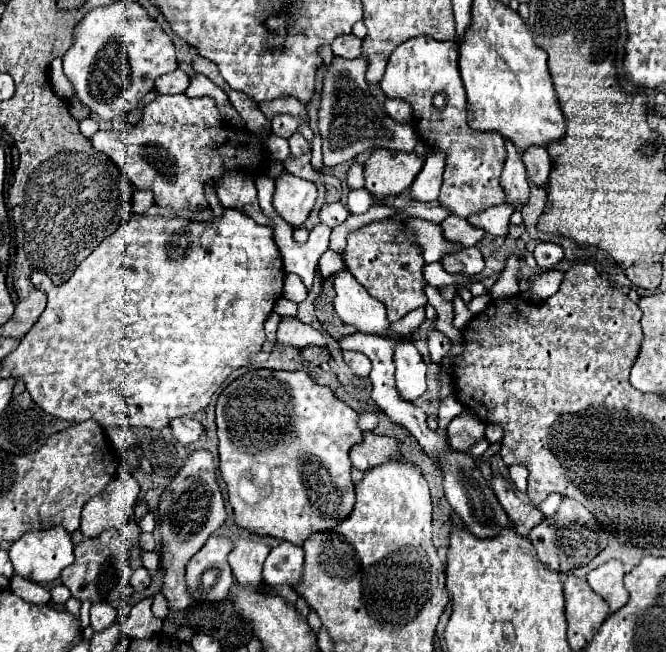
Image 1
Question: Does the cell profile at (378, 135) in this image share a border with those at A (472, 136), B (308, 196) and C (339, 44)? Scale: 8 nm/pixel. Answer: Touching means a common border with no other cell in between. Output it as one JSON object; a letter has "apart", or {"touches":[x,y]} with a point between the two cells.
{"A":{"touches":[414,130]},"B":"apart","C":{"touches":[347,57]}}

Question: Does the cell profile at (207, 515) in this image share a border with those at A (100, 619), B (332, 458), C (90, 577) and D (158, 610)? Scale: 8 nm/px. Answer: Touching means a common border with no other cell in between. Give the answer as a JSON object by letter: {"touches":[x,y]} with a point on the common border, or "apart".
{"A":"apart","B":{"touches":[217,469]},"C":"apart","D":{"touches":[165,600]}}

